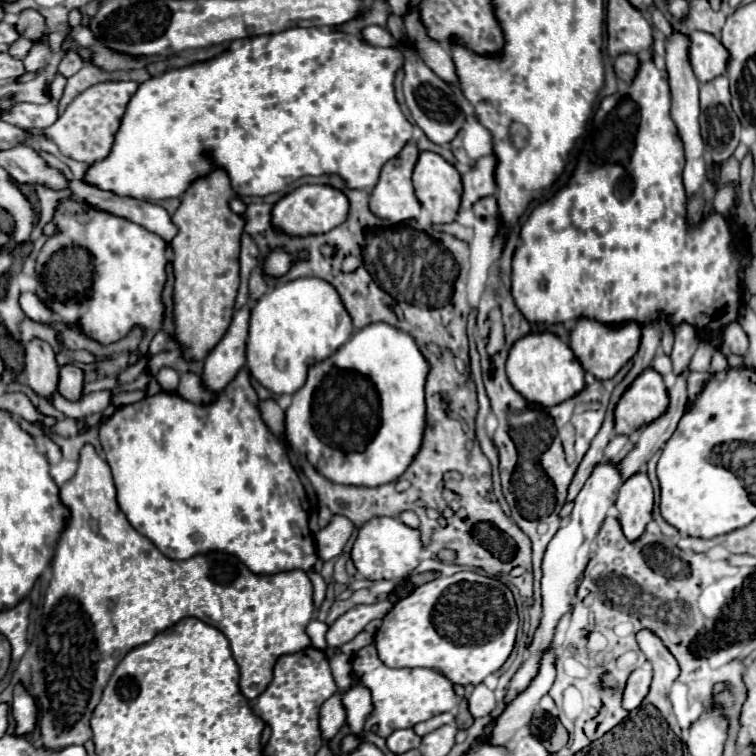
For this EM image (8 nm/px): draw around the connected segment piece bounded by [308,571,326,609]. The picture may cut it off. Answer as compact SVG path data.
M310 571L308 577L310 577L312 585L314 585L314 605L316 605L316 609L320 609L320 605L322 605L322 601L324 601L324 593L326 593L326 583L324 583L324 579L322 579L318 573L314 573L314 571Z

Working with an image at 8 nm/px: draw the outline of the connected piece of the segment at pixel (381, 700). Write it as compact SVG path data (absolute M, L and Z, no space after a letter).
M372 643L352 657L352 673L358 683L370 689L374 697L374 711L368 717L364 729L376 731L380 737L392 735L398 729L414 727L420 721L426 721L434 715L450 711L458 697L452 689L452 683L434 669L392 669L378 659L375 644Z

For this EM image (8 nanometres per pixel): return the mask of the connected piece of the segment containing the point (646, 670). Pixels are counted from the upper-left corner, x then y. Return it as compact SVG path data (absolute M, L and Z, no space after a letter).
M650 665L638 667L638 669L634 669L630 673L630 677L626 681L624 695L622 695L622 707L626 711L636 709L644 701L644 697L648 695L650 681L652 681L652 669L650 669Z

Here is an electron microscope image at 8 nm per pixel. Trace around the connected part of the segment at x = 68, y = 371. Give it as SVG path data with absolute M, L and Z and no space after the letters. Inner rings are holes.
M74 363L60 367L58 393L68 401L80 401L84 395L82 391L84 391L84 371Z

